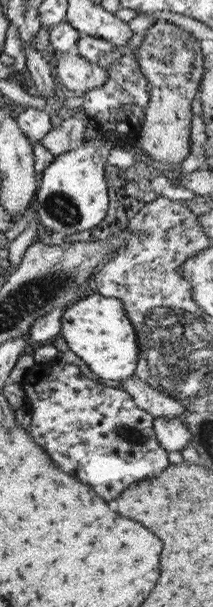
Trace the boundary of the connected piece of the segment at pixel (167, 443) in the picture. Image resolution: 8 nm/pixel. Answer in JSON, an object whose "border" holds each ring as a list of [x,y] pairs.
{"border":[[[152,417],[152,429],[159,446],[164,448],[166,454],[181,453],[183,447],[190,441],[190,432],[186,425],[175,417]]]}

